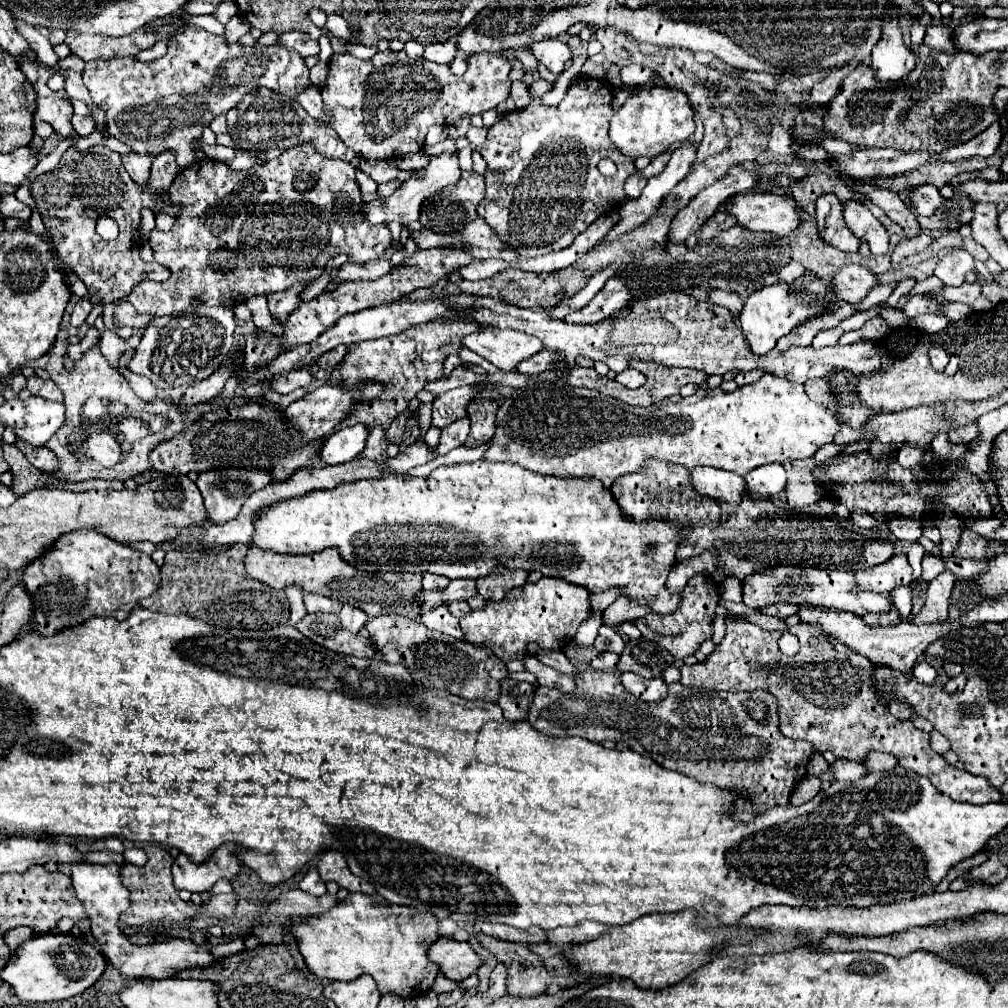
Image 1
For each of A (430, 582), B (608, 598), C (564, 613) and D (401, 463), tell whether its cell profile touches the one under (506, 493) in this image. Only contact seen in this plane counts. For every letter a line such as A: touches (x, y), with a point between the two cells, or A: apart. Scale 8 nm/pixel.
A: touches (437, 574)
B: touches (607, 589)
C: touches (568, 580)
D: touches (396, 474)

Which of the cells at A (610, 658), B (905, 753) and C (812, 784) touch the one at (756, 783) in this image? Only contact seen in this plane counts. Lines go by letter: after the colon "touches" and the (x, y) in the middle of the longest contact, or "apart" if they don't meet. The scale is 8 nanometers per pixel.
A: touches (600, 670)
B: touches (721, 690)
C: touches (795, 788)

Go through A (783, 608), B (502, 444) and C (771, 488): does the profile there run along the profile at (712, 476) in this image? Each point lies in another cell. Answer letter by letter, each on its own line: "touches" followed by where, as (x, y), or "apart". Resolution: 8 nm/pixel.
A: apart
B: touches (718, 469)
C: touches (746, 486)

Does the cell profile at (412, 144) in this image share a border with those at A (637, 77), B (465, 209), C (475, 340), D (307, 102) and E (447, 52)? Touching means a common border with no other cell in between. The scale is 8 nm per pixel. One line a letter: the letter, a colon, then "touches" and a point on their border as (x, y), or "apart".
A: apart
B: apart
C: apart
D: touches (323, 106)
E: touches (434, 61)

